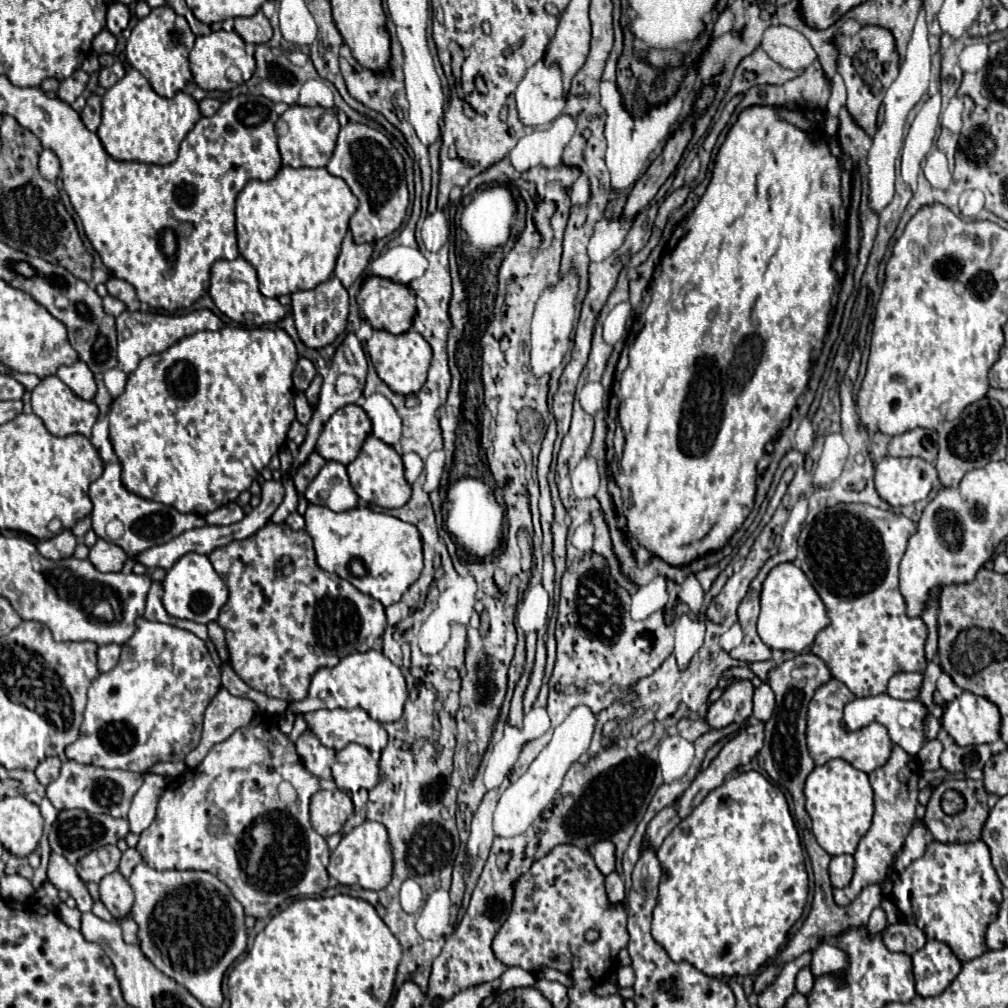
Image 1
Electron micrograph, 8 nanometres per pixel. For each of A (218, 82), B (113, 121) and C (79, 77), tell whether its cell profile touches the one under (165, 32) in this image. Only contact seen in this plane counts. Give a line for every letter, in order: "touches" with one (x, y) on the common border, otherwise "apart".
A: touches (189, 60)
B: touches (151, 85)
C: apart

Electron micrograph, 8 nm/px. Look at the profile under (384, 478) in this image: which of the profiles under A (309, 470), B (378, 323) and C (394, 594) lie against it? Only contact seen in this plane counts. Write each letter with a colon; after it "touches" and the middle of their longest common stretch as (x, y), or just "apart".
A: apart
B: apart
C: touches (373, 507)

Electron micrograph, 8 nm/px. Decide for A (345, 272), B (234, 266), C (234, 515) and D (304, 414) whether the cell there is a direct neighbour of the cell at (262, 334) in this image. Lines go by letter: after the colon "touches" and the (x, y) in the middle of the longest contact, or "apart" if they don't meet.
A: apart
B: touches (253, 326)
C: touches (219, 506)
D: touches (294, 405)

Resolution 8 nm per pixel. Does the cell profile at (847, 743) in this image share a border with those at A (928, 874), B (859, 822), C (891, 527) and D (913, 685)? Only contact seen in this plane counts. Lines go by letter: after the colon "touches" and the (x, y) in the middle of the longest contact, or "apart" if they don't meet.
A: apart
B: touches (847, 763)
C: touches (845, 685)
D: apart

